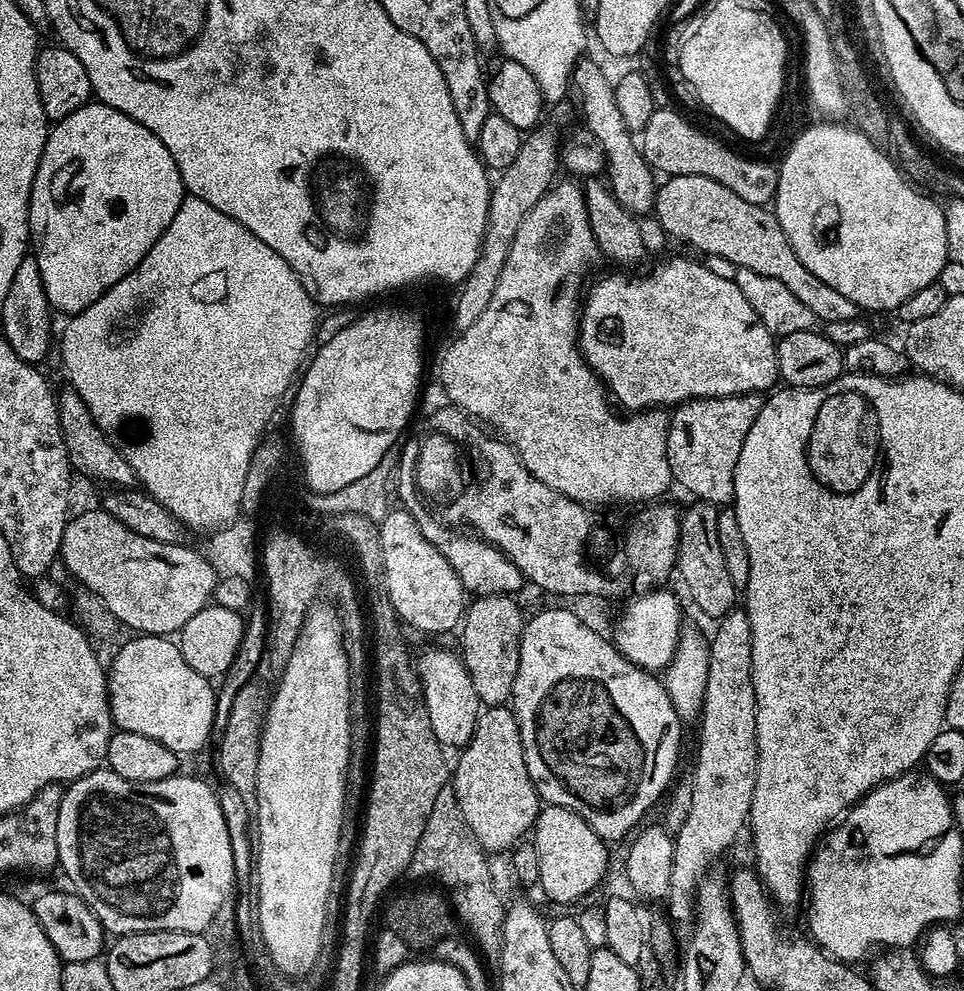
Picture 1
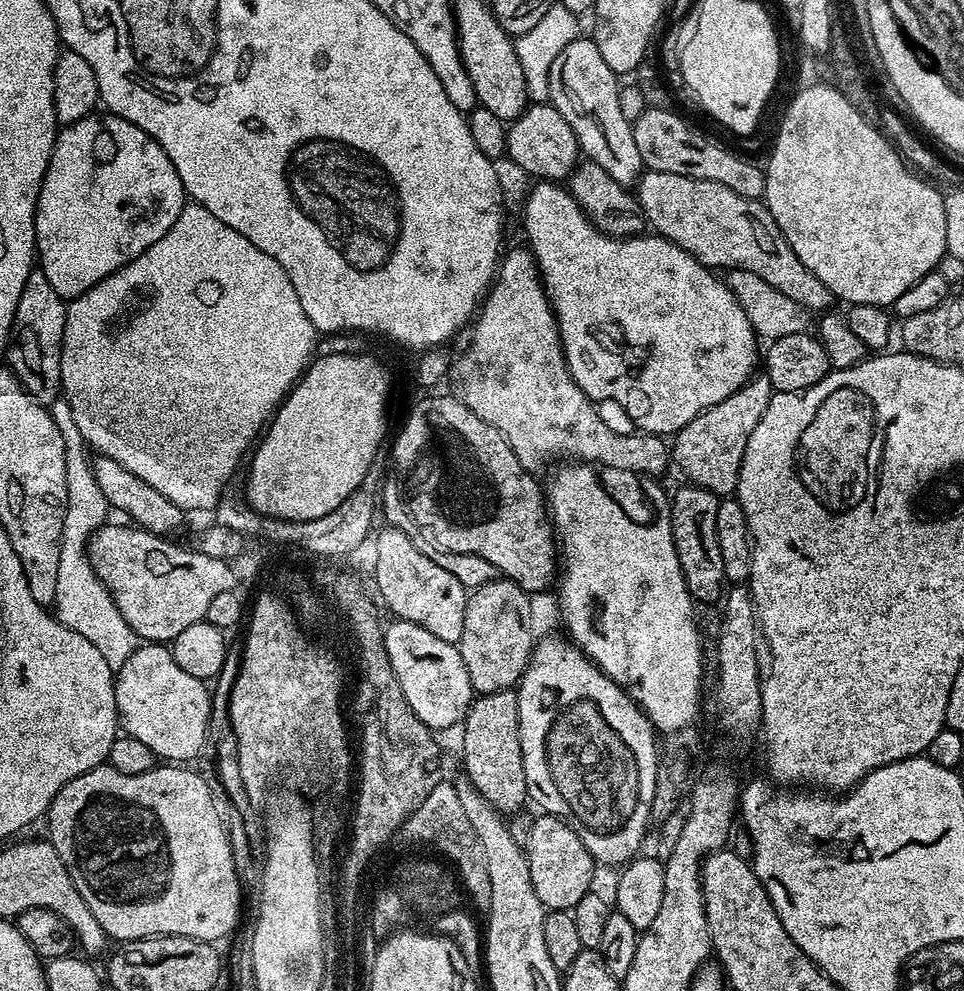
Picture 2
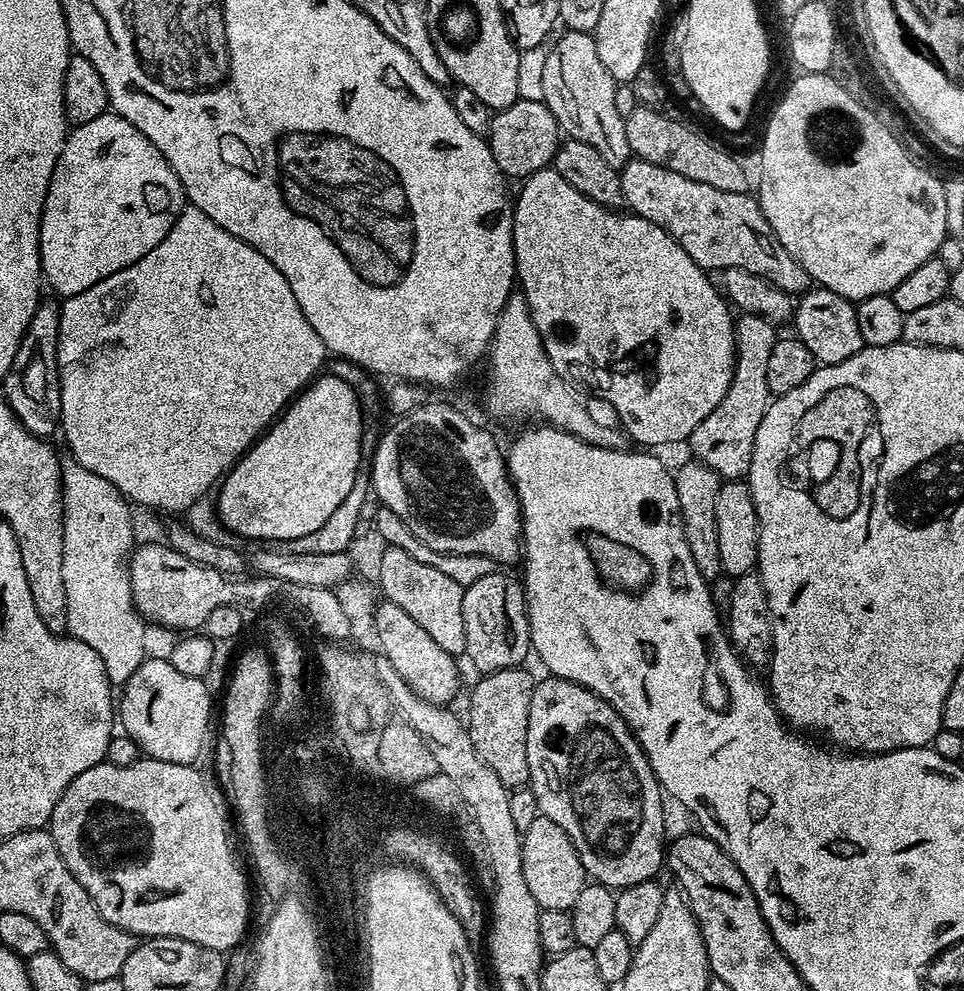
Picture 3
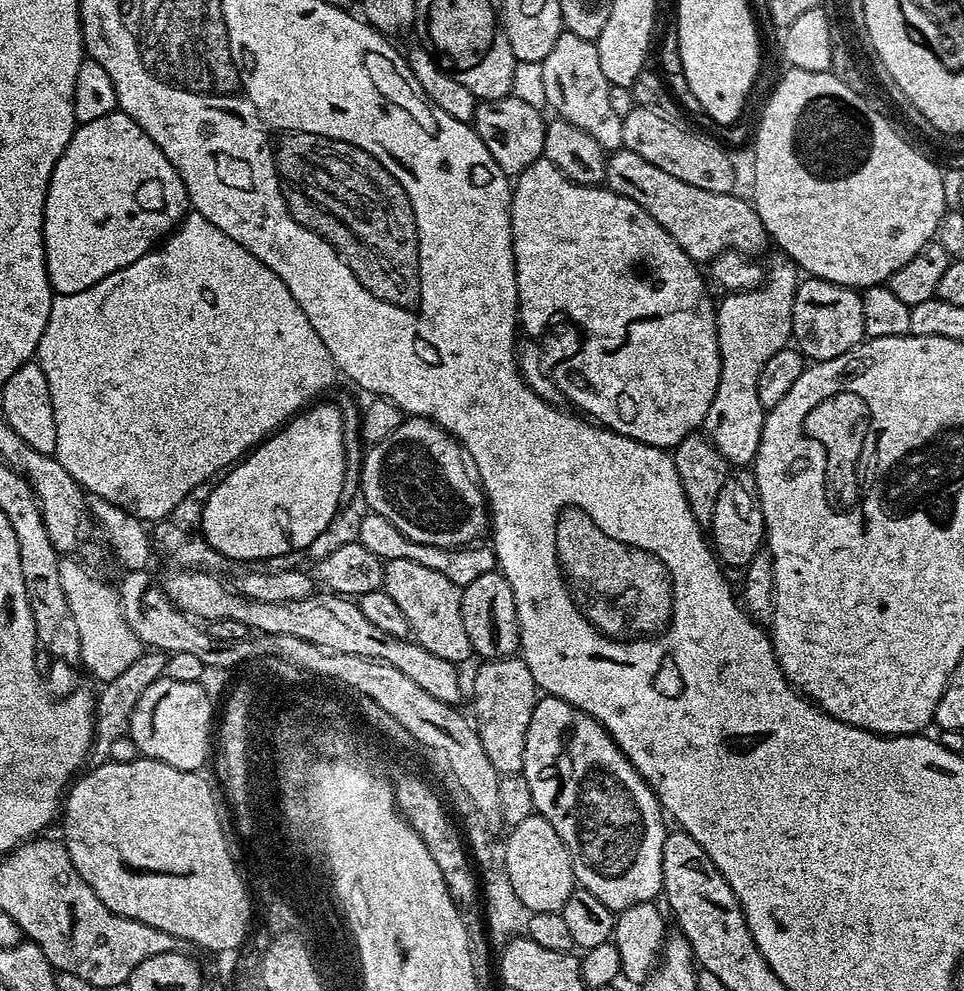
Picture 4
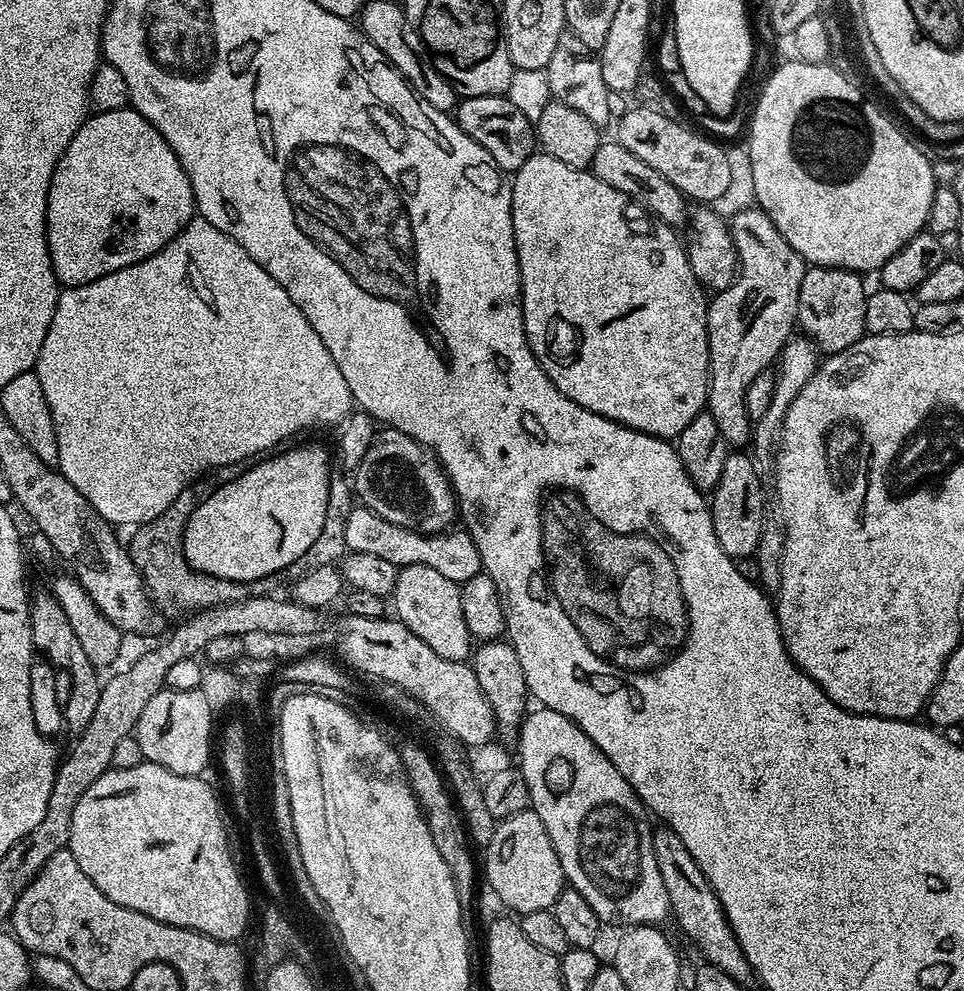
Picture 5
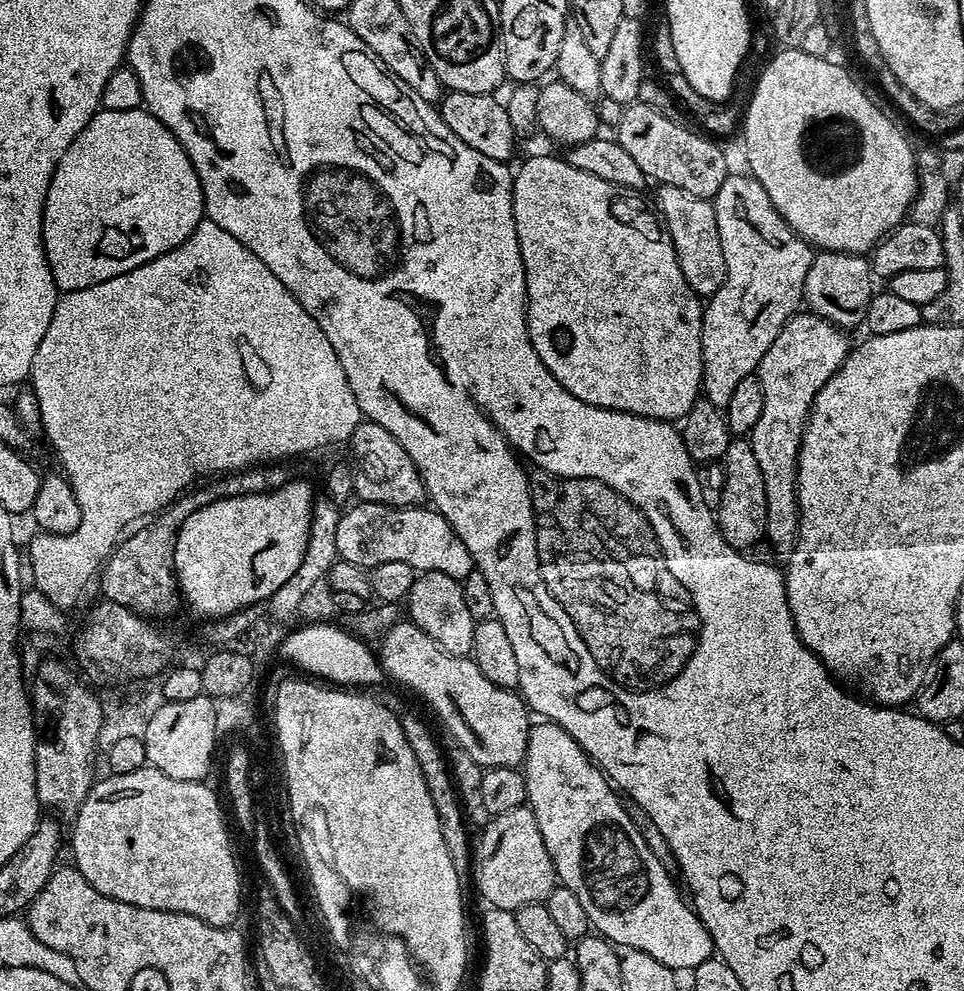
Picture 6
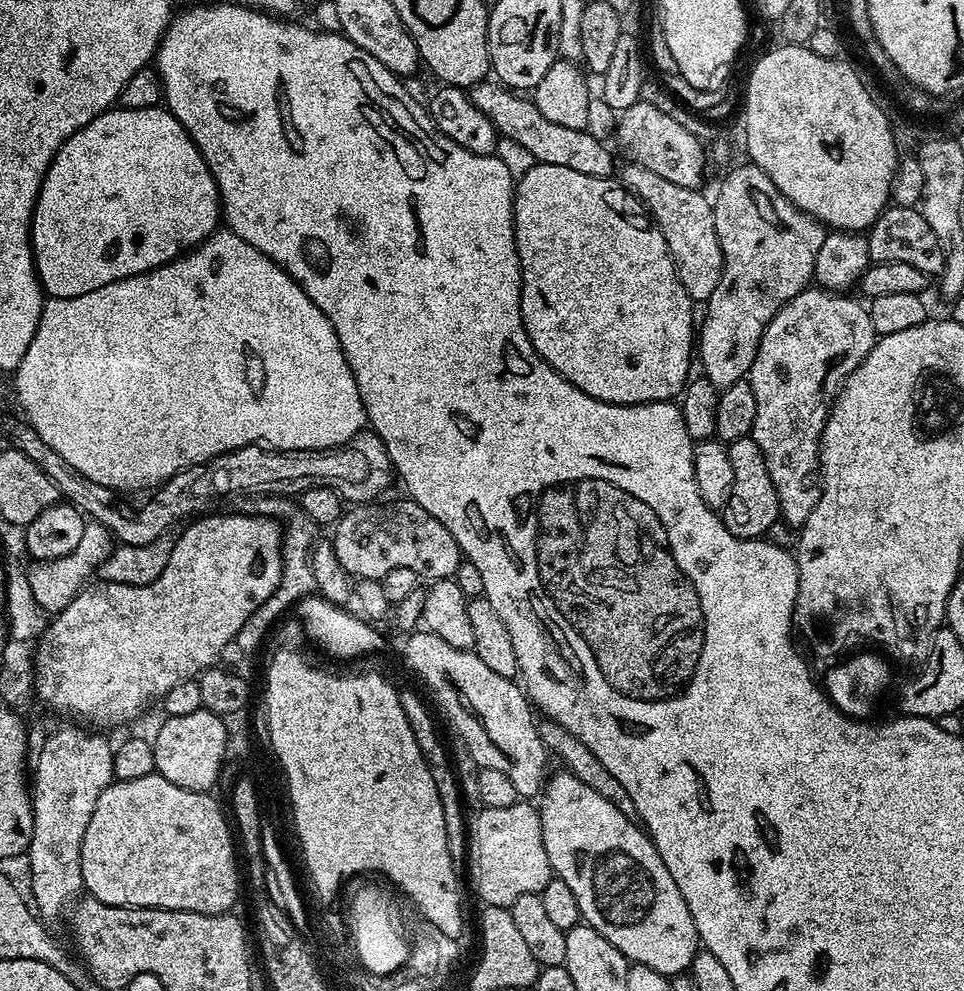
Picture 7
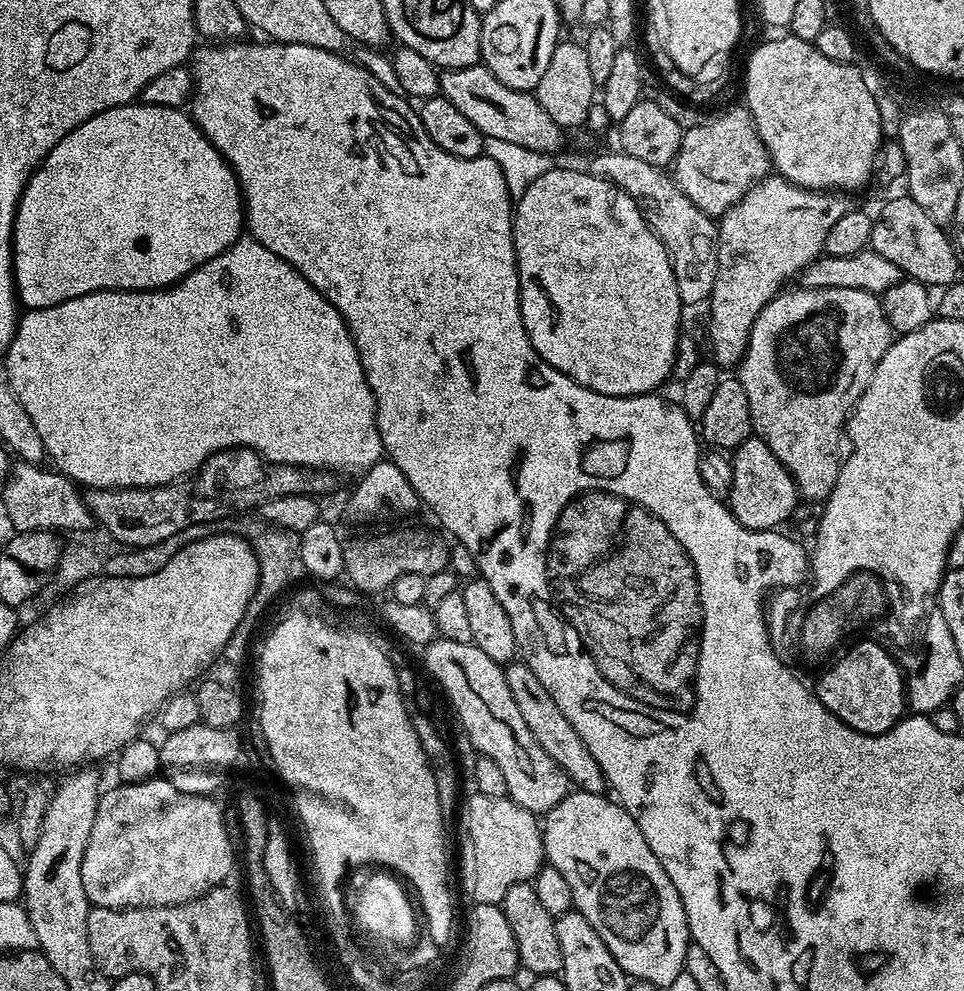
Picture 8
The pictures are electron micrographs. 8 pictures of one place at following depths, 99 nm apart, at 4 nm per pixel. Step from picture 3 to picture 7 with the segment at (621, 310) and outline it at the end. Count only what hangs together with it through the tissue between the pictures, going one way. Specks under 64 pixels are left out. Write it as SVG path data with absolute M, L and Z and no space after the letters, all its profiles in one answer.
M535 163L532 168L526 170L524 176L519 177L519 179L515 181L512 218L516 225L516 249L518 250L518 258L520 259L520 313L522 314L522 322L524 323L526 334L530 338L530 342L538 355L540 355L559 376L566 378L574 386L578 386L578 390L590 394L590 398L598 398L607 404L653 404L659 400L675 401L677 397L683 393L690 379L690 373L688 373L688 371L691 370L692 364L694 368L694 320L692 324L694 301L690 298L690 294L686 294L686 286L682 286L682 282L676 276L676 264L672 261L672 255L666 246L666 238L660 233L660 229L656 227L651 215L646 211L645 205L641 204L633 193L617 183L615 179L578 174L578 170L569 170L566 166L550 166L549 164Z

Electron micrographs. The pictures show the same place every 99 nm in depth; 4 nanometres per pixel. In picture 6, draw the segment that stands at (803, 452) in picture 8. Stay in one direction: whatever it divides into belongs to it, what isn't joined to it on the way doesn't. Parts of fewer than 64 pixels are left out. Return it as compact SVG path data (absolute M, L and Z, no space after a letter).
M807 310L797 311L795 316L786 322L786 326L782 326L782 330L778 334L778 338L774 338L774 346L770 346L770 350L766 350L766 354L762 358L758 369L758 379L762 386L762 398L764 405L762 406L762 415L758 417L758 426L754 426L754 430L750 434L750 443L754 450L754 458L758 458L758 467L762 470L762 482L766 486L766 530L764 535L767 543L772 543L772 548L781 558L787 558L792 555L796 548L796 540L800 537L800 507L796 501L796 467L798 466L798 458L800 457L800 440L804 436L804 425L808 423L808 413L812 411L812 403L818 394L818 390L822 390L822 386L826 386L826 382L831 376L842 366L842 362L848 357L850 351L850 343L846 337L845 329L837 328L830 321L822 319L820 316L813 316Z

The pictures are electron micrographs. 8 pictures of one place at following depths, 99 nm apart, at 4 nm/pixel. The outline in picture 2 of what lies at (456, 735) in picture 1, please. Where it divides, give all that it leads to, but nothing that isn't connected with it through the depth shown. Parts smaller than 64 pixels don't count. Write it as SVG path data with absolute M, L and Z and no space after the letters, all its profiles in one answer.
M396 618L391 622L384 629L386 652L411 710L431 730L452 728L455 724L457 727L474 699L470 674L466 674L466 662L462 662L459 647L442 642L442 638L409 620Z

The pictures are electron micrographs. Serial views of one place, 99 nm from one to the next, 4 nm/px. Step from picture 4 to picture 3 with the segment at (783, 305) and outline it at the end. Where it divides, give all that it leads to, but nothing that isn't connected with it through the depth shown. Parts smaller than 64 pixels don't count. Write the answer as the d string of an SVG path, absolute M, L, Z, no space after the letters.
M741 315L736 320L736 369L730 382L730 390L726 390L726 398L706 414L702 422L692 432L690 445L691 455L700 463L710 466L724 480L744 480L750 470L750 462L754 454L754 438L758 434L758 426L766 414L770 403L770 393L766 382L766 365L770 363L770 350L774 350L778 339L777 325L771 324L761 316Z

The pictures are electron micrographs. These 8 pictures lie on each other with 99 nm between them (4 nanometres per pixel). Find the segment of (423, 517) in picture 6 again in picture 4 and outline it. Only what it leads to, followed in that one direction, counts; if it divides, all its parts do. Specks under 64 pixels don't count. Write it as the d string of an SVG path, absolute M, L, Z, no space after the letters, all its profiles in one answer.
M369 511L362 522L358 543L366 546L366 550L370 550L385 562L406 558L410 562L419 562L421 566L430 566L430 570L438 570L438 574L446 574L446 578L450 578L450 582L454 582L461 590L470 582L474 582L474 578L482 578L482 574L497 571L496 551L487 543L476 542L459 550L419 544L403 536L392 523L374 511Z

